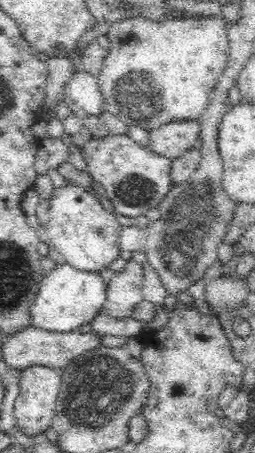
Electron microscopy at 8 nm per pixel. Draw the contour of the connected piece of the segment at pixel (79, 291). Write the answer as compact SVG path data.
M59 264L55 269L44 272L38 293L28 307L28 323L31 327L47 333L69 333L77 330L81 325L89 326L101 313L105 302L106 287L103 285L100 274L81 271L69 264Z

